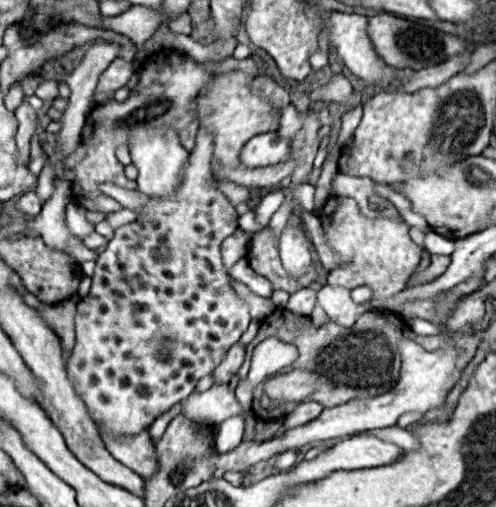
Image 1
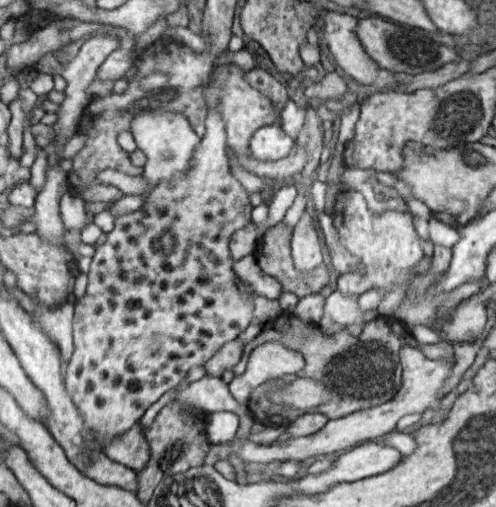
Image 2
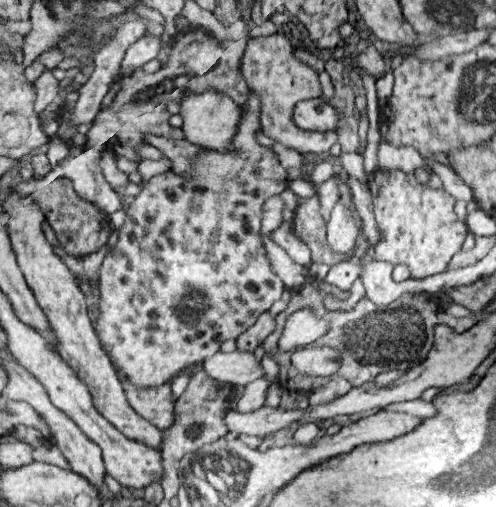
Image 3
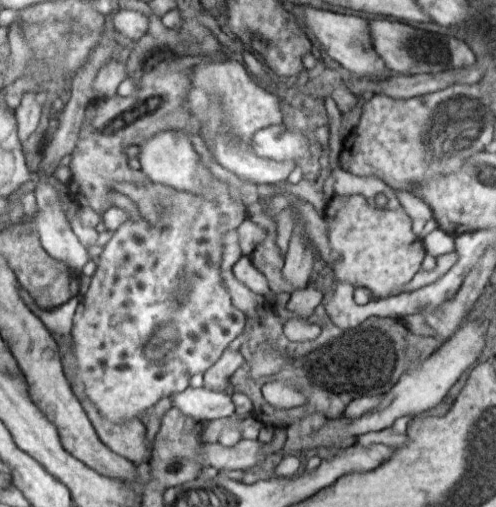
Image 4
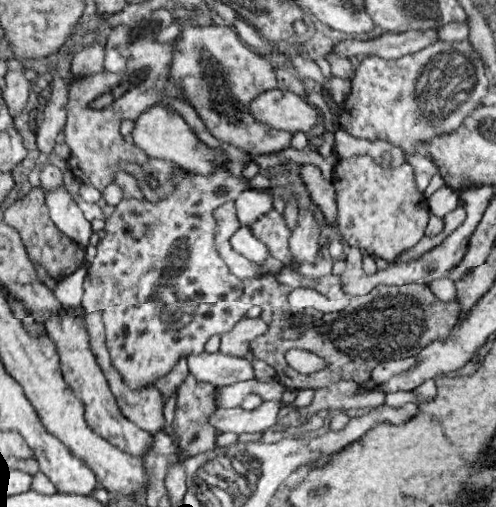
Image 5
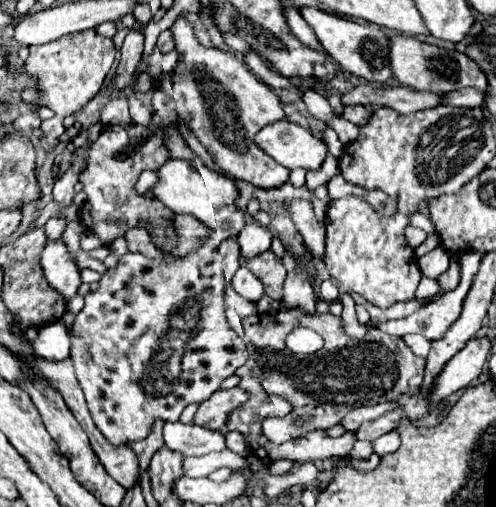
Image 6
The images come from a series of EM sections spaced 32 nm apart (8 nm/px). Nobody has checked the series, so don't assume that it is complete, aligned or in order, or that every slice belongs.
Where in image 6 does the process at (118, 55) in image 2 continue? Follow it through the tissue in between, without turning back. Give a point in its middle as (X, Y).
(117, 112)

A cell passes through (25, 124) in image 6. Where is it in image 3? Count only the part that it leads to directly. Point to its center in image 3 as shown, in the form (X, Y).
(52, 59)

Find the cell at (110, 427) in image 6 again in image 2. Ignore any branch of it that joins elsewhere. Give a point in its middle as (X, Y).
(160, 300)

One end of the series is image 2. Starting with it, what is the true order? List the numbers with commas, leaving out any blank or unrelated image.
2, 1, 3, 4, 5, 6

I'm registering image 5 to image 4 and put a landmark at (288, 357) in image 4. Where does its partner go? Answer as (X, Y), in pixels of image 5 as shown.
(315, 325)

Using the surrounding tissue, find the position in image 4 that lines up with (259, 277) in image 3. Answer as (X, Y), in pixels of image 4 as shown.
(222, 311)

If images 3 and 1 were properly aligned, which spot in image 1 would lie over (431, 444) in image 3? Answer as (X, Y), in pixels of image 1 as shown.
(410, 477)

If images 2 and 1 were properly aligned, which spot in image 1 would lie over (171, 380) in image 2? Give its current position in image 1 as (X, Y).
(183, 389)

